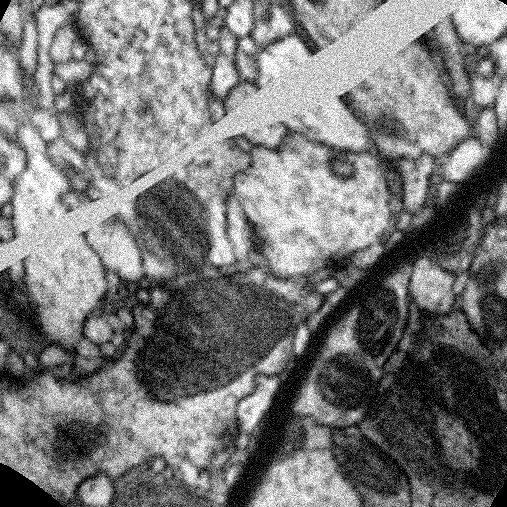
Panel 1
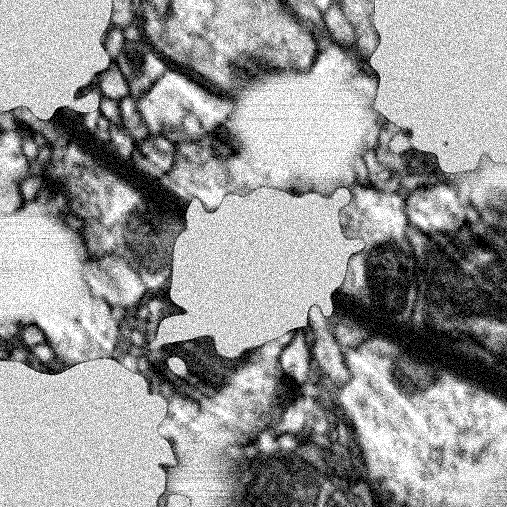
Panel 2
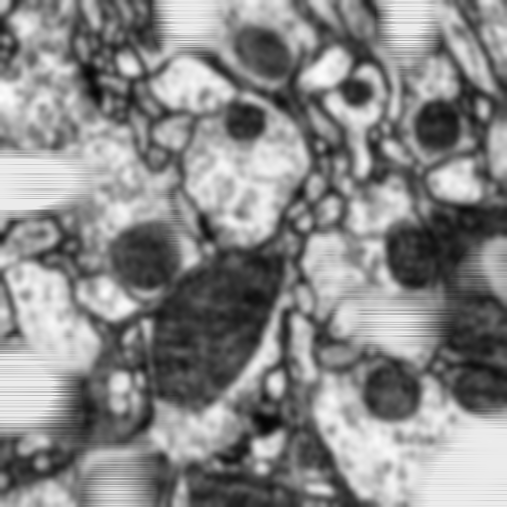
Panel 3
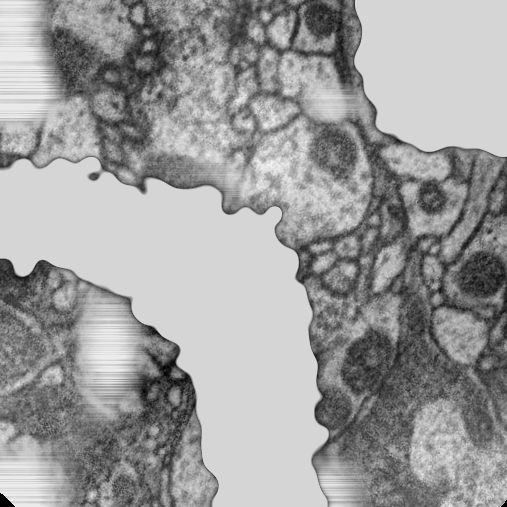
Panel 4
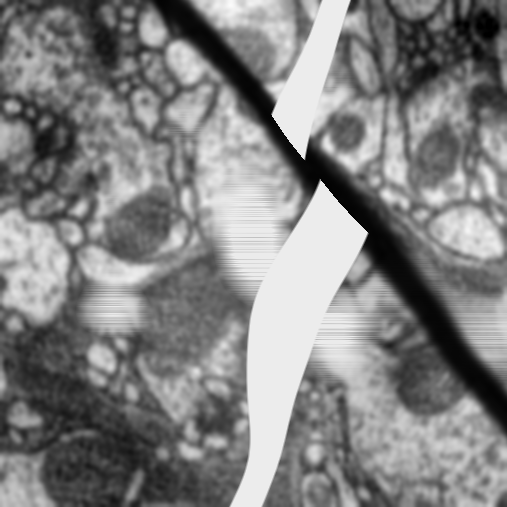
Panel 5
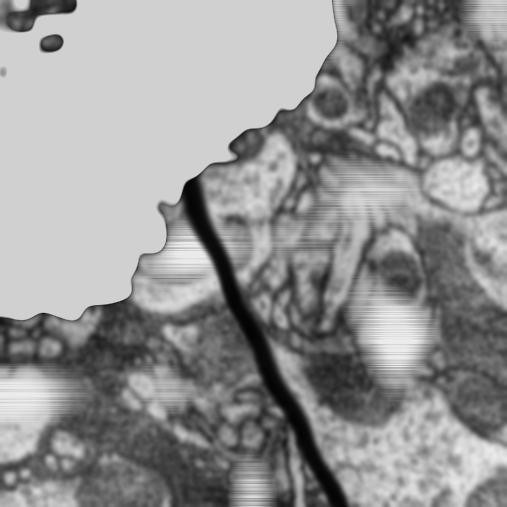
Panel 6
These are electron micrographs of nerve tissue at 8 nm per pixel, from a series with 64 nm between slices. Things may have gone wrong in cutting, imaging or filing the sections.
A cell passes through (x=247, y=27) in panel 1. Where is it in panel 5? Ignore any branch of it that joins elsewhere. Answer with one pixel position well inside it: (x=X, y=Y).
(x=152, y=29)

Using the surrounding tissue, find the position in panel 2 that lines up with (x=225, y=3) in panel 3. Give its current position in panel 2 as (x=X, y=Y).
(x=213, y=20)

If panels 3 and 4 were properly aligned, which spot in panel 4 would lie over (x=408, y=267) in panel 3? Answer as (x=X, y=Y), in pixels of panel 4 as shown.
(x=361, y=365)

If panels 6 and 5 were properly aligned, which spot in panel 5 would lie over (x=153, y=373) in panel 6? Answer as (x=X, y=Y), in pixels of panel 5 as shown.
(x=118, y=349)

